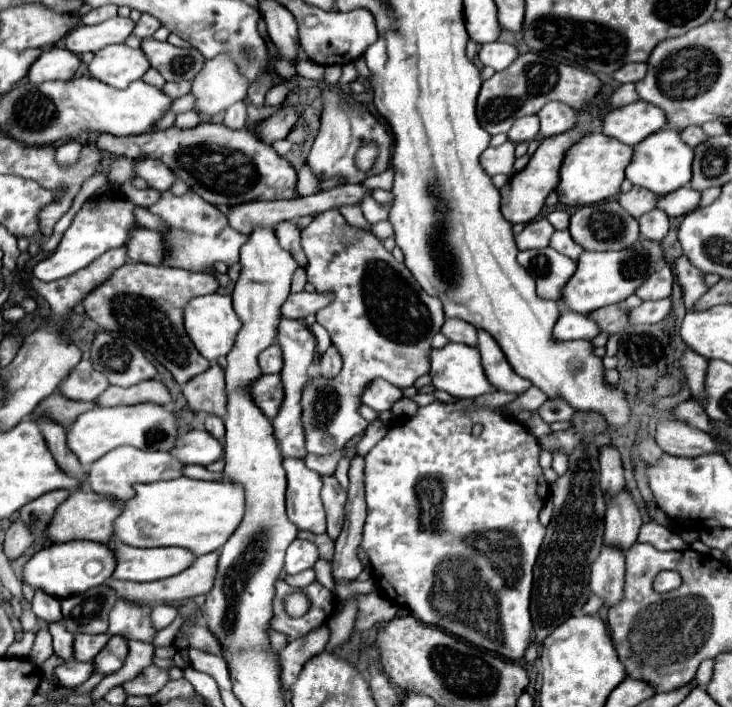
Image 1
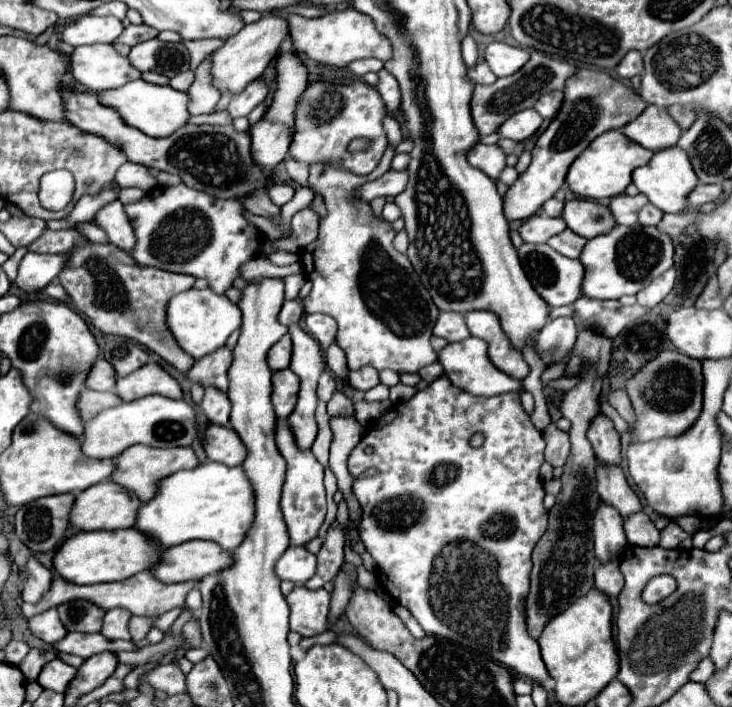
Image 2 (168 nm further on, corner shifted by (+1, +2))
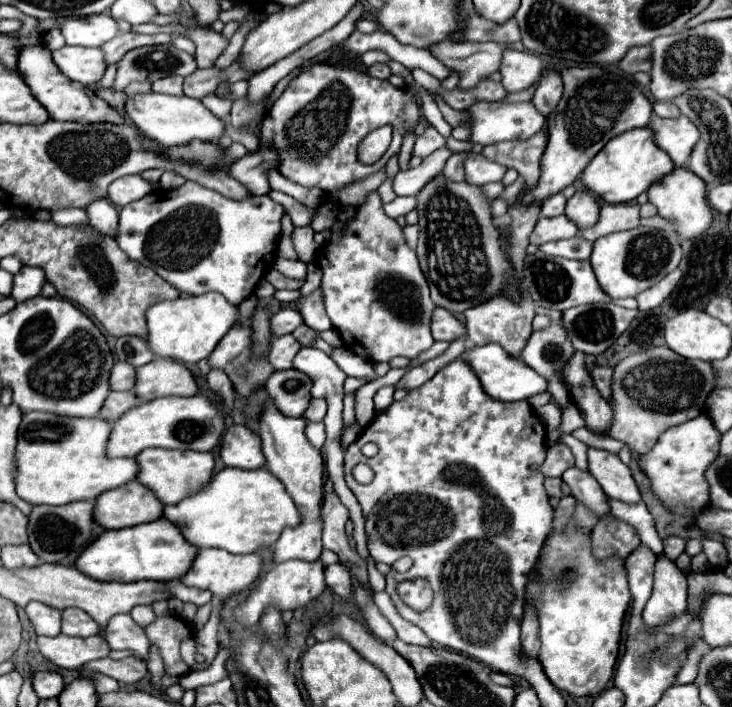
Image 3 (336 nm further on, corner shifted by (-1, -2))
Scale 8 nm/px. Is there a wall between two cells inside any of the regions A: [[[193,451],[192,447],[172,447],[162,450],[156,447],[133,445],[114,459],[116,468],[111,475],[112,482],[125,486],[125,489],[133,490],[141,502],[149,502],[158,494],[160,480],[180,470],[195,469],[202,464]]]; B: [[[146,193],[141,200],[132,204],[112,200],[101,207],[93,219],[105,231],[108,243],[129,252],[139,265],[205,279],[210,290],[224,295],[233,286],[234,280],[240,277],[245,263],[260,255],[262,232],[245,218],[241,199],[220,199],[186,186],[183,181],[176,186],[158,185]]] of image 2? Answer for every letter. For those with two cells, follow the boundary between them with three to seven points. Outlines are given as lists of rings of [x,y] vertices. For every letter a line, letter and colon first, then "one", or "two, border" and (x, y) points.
A: one
B: two, border (123, 204), (122, 208), (132, 225), (135, 236), (135, 243), (131, 252)

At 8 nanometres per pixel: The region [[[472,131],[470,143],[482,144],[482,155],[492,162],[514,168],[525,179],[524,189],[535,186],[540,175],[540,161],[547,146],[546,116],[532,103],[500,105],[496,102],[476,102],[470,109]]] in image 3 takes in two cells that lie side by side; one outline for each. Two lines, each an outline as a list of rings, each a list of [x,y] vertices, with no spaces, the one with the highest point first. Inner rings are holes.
[[[476,102],[470,109],[472,131],[470,143],[487,146],[502,141],[530,140],[541,129],[547,128],[546,116],[541,115],[532,103],[500,105],[496,102]]]
[[[541,129],[530,140],[502,141],[483,147],[482,155],[492,162],[514,168],[525,179],[524,189],[535,186],[540,175],[540,161],[547,146],[547,130]]]

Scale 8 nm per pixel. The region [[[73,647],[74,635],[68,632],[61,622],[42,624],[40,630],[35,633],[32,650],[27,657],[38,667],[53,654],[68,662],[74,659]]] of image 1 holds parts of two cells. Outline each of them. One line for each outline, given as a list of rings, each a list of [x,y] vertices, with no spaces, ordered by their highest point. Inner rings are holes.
[[[61,622],[46,624],[53,641],[53,651],[56,656],[68,662],[74,659],[74,635],[66,630]]]
[[[42,624],[40,630],[35,633],[35,639],[31,649],[27,657],[34,666],[38,667],[41,667],[44,661],[54,654],[52,637],[46,624]]]

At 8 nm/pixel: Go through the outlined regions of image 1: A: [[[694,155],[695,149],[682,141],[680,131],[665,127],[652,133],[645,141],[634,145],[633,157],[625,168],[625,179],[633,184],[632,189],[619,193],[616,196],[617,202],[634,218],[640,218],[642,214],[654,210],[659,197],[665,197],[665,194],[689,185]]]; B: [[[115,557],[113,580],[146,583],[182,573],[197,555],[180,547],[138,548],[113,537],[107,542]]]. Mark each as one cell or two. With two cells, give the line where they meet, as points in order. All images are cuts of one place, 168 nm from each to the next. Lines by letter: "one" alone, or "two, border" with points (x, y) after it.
A: two, border (633, 185), (641, 185), (659, 196)
B: one

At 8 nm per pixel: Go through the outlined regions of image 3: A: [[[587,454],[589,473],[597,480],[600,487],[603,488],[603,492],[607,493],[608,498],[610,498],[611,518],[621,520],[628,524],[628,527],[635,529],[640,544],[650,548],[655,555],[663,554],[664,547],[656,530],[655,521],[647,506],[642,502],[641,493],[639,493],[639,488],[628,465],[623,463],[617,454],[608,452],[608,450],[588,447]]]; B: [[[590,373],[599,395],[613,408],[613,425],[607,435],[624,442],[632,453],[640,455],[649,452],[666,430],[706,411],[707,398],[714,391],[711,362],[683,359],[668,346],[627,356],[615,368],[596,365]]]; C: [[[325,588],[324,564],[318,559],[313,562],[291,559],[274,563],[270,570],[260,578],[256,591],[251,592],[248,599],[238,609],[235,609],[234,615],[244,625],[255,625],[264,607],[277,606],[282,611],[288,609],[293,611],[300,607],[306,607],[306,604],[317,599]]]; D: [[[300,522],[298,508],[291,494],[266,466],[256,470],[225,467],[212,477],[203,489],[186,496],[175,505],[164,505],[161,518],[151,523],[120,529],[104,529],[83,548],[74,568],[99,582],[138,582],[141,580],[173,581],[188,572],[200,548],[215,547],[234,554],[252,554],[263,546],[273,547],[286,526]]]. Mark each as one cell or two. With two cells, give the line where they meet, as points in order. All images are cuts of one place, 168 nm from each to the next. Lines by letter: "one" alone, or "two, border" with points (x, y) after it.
A: two, border (610, 499), (617, 499), (625, 503), (641, 502)
B: two, border (614, 368), (611, 381), (611, 402)
C: one
D: two, border (162, 517), (175, 523), (179, 527), (182, 537), (197, 549)

